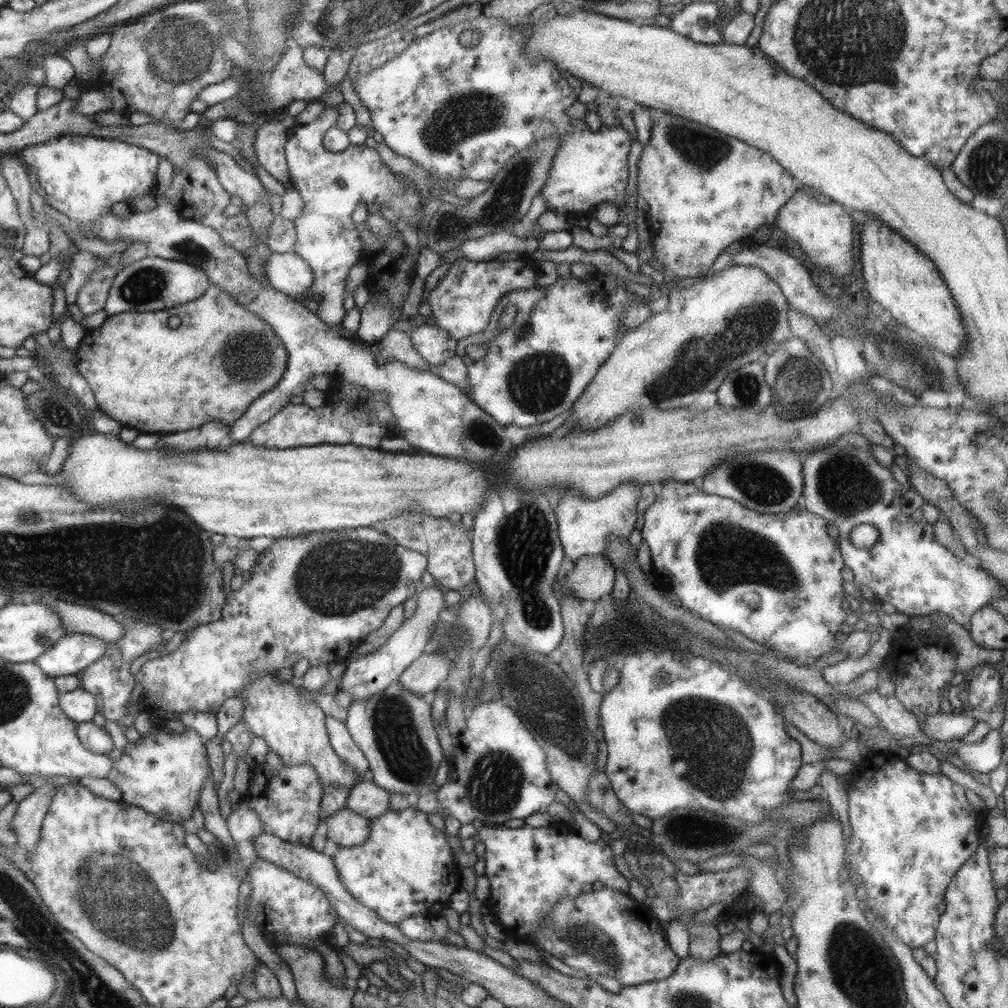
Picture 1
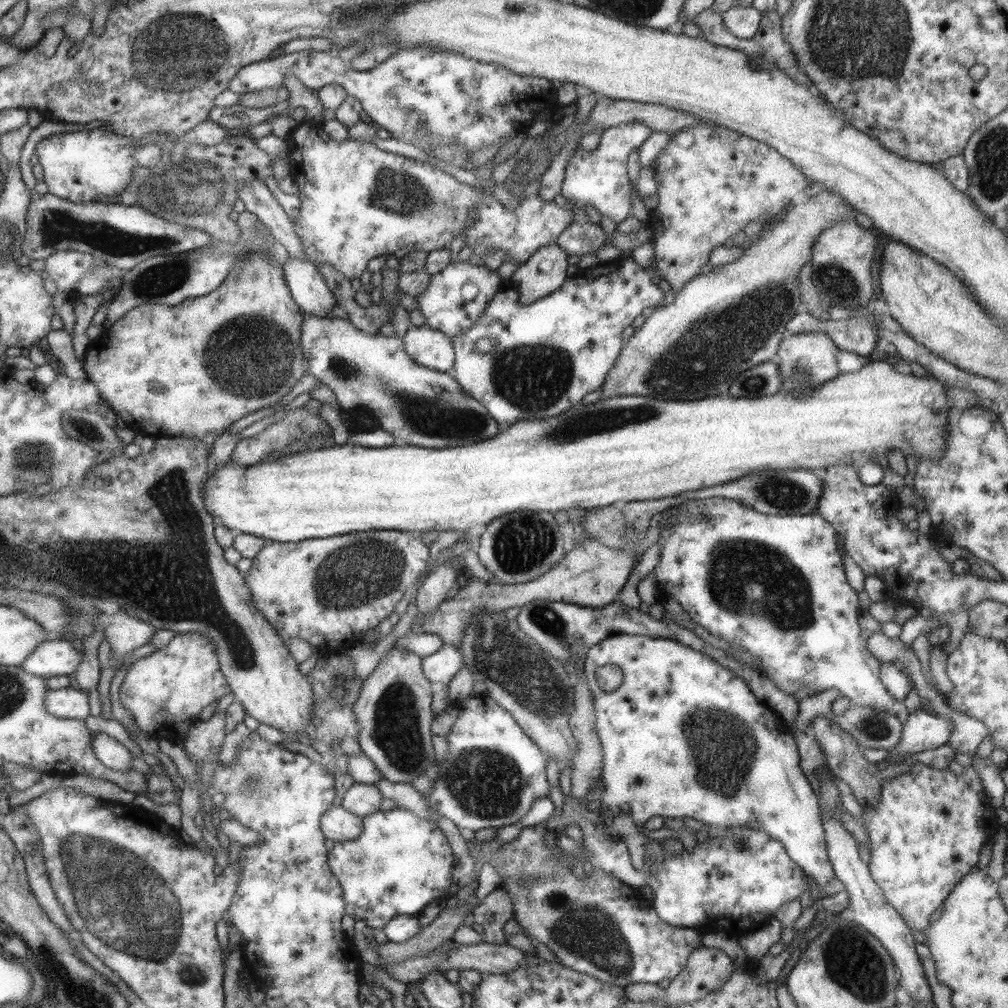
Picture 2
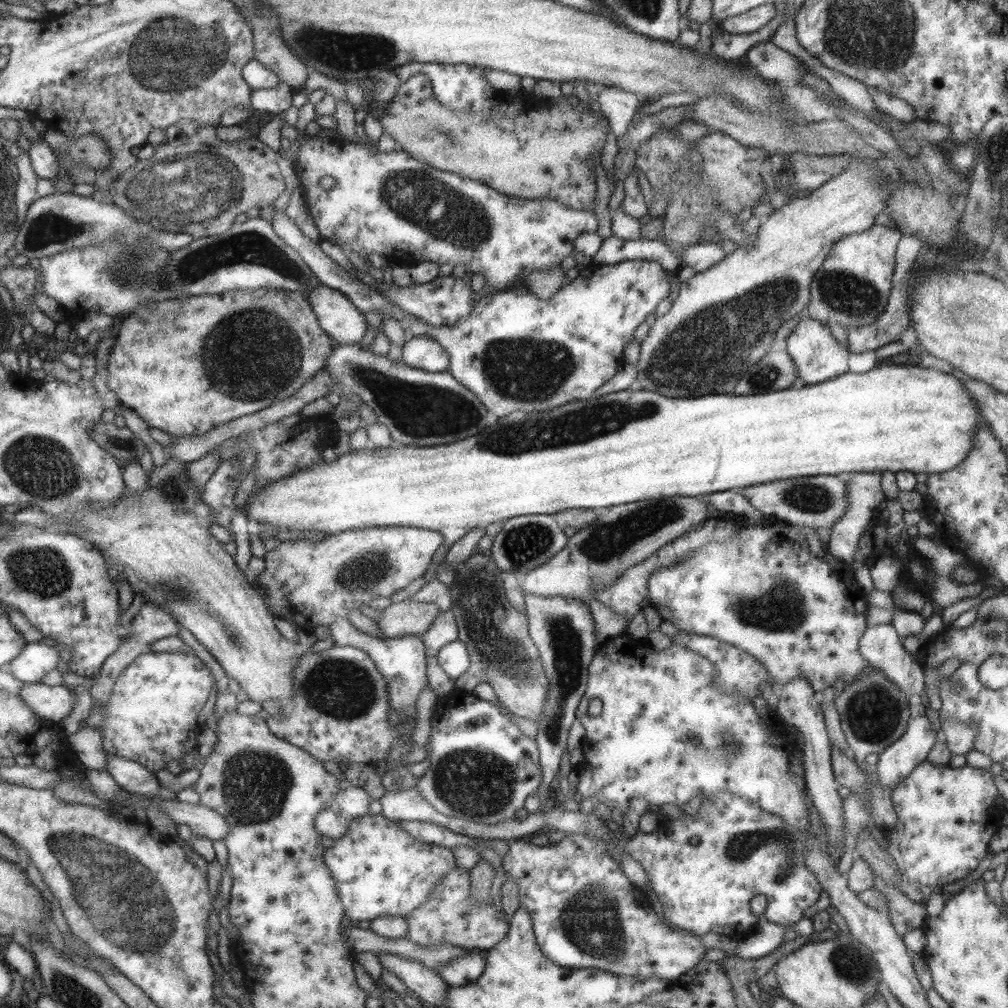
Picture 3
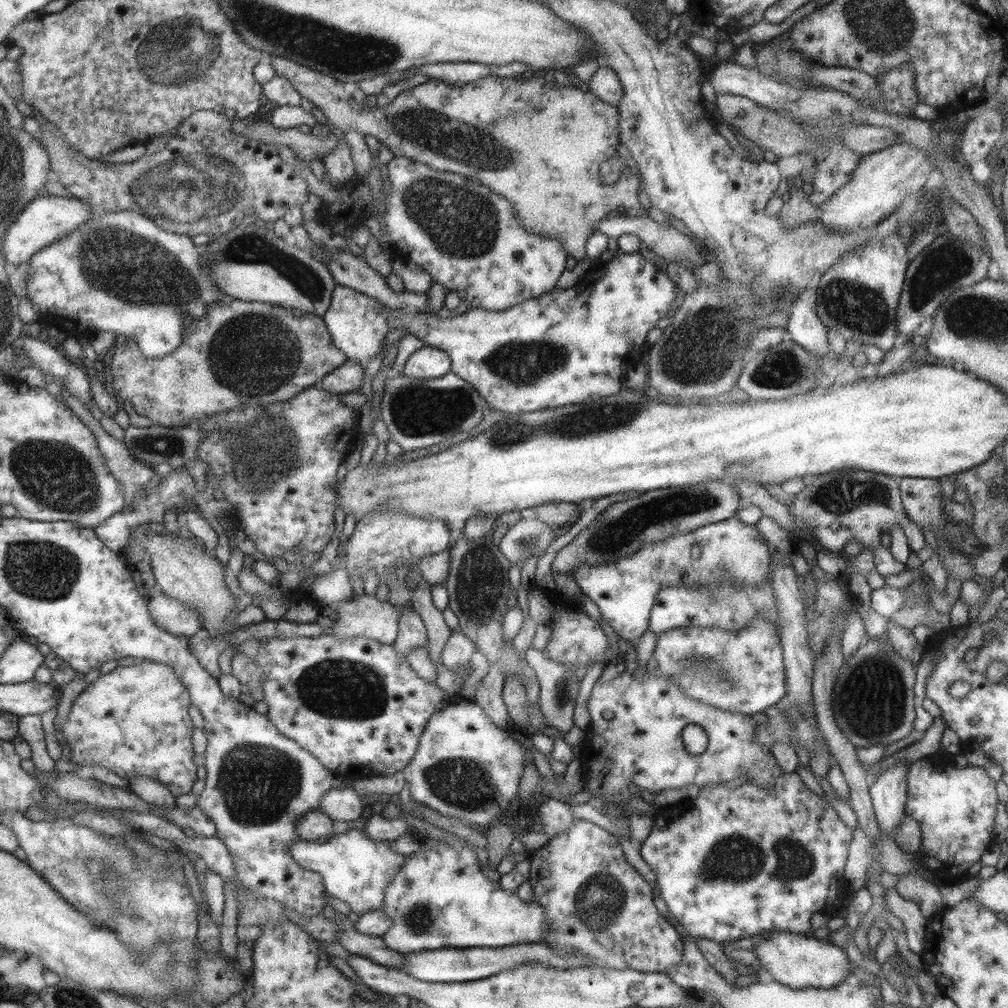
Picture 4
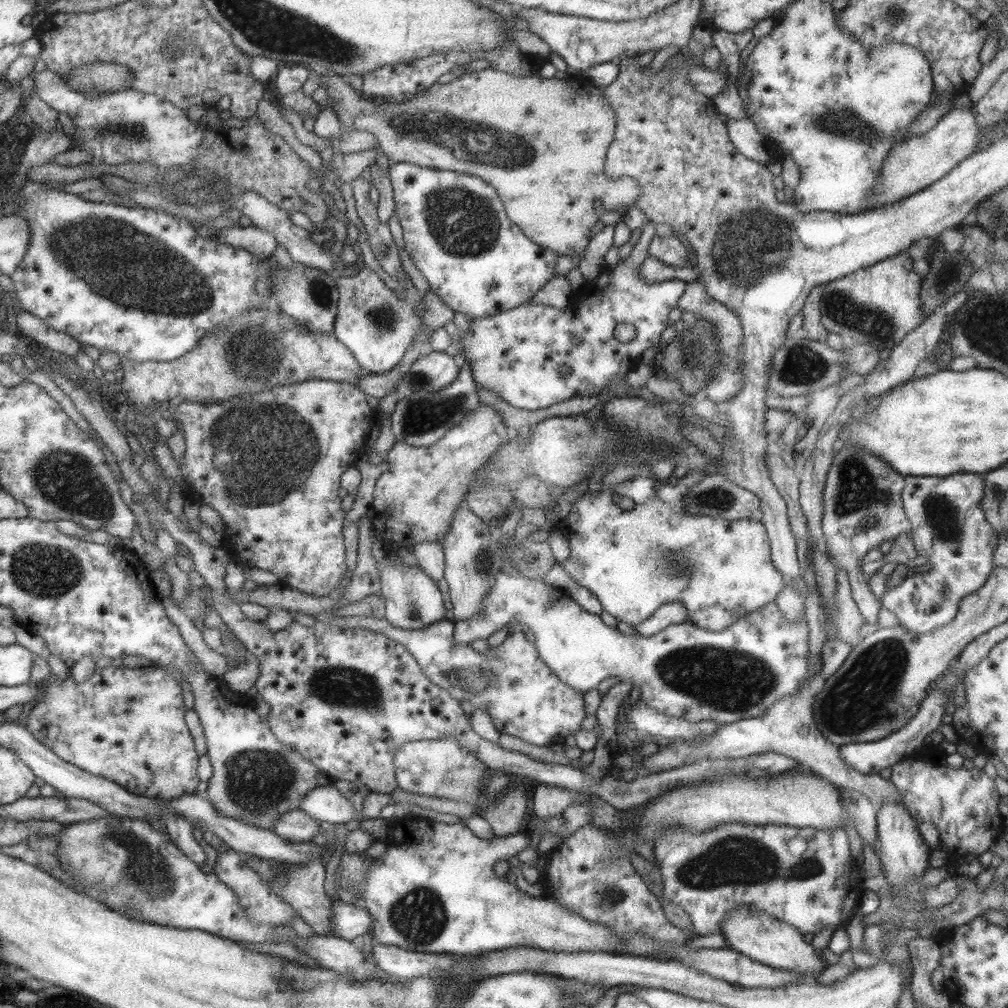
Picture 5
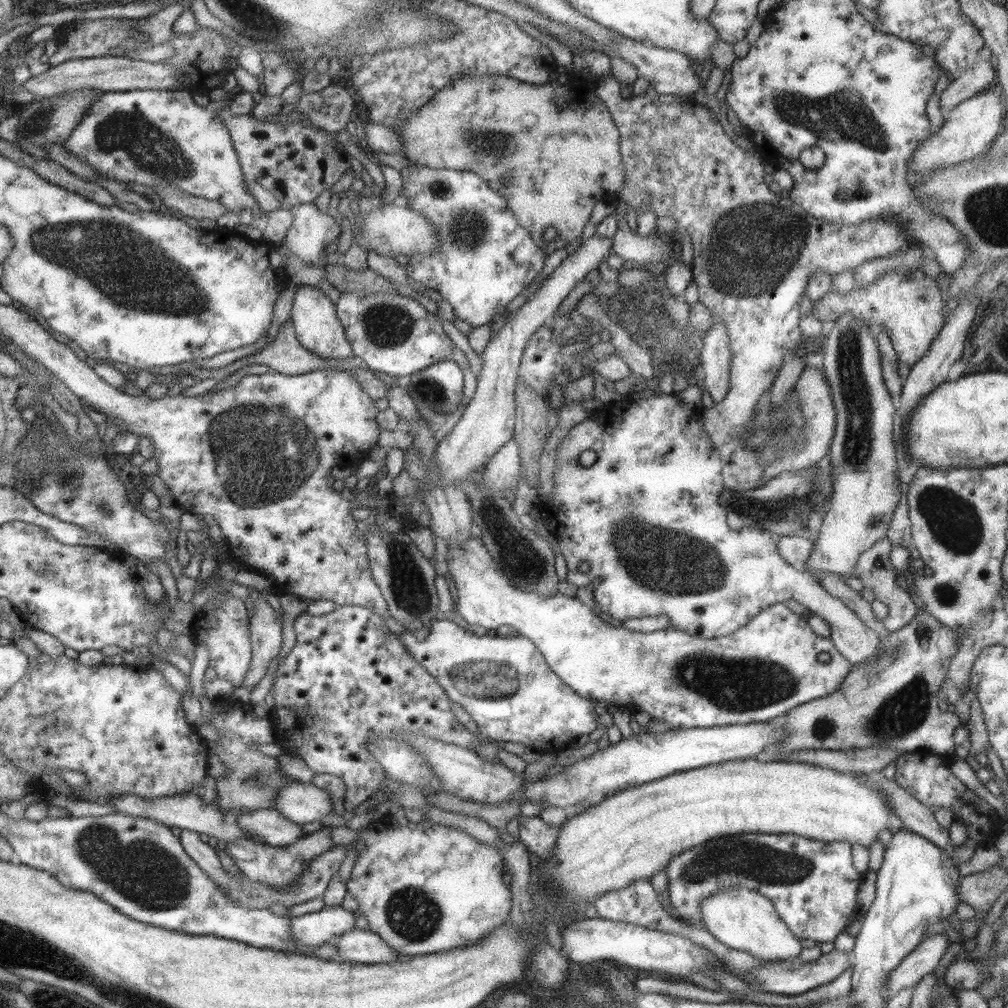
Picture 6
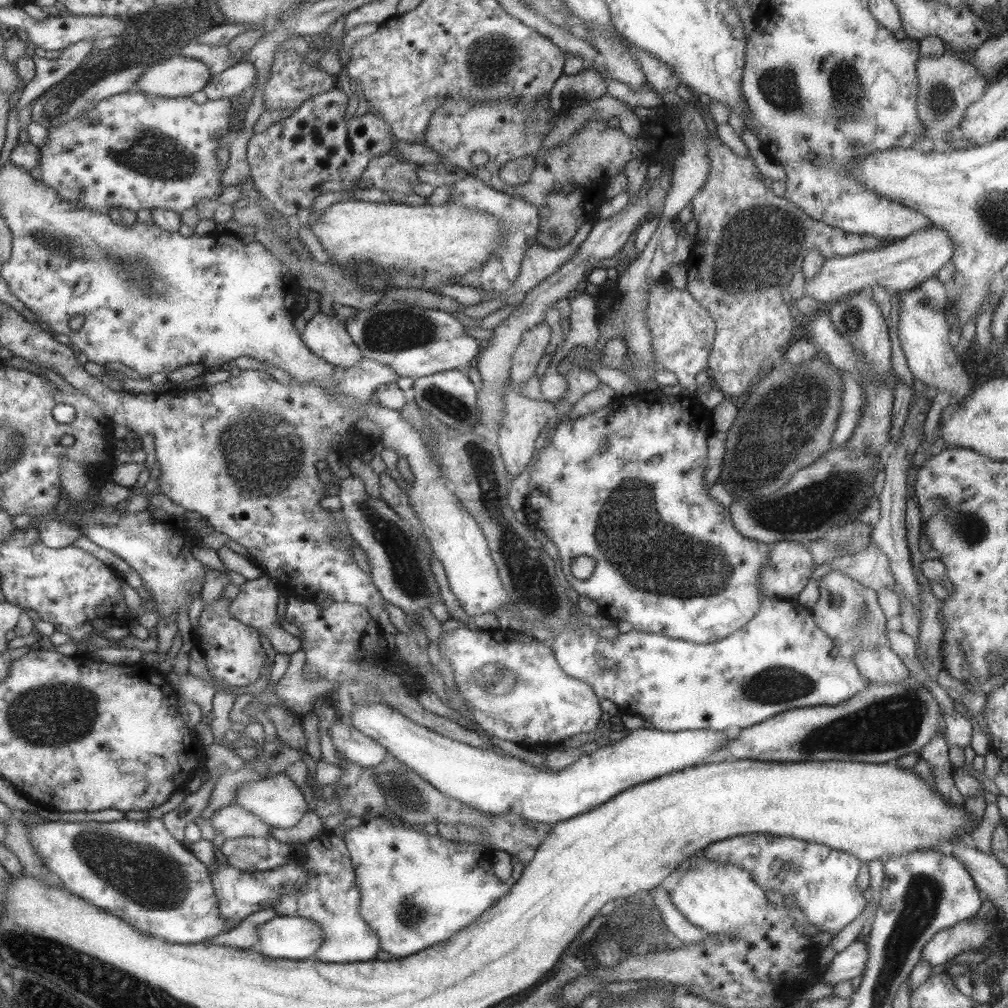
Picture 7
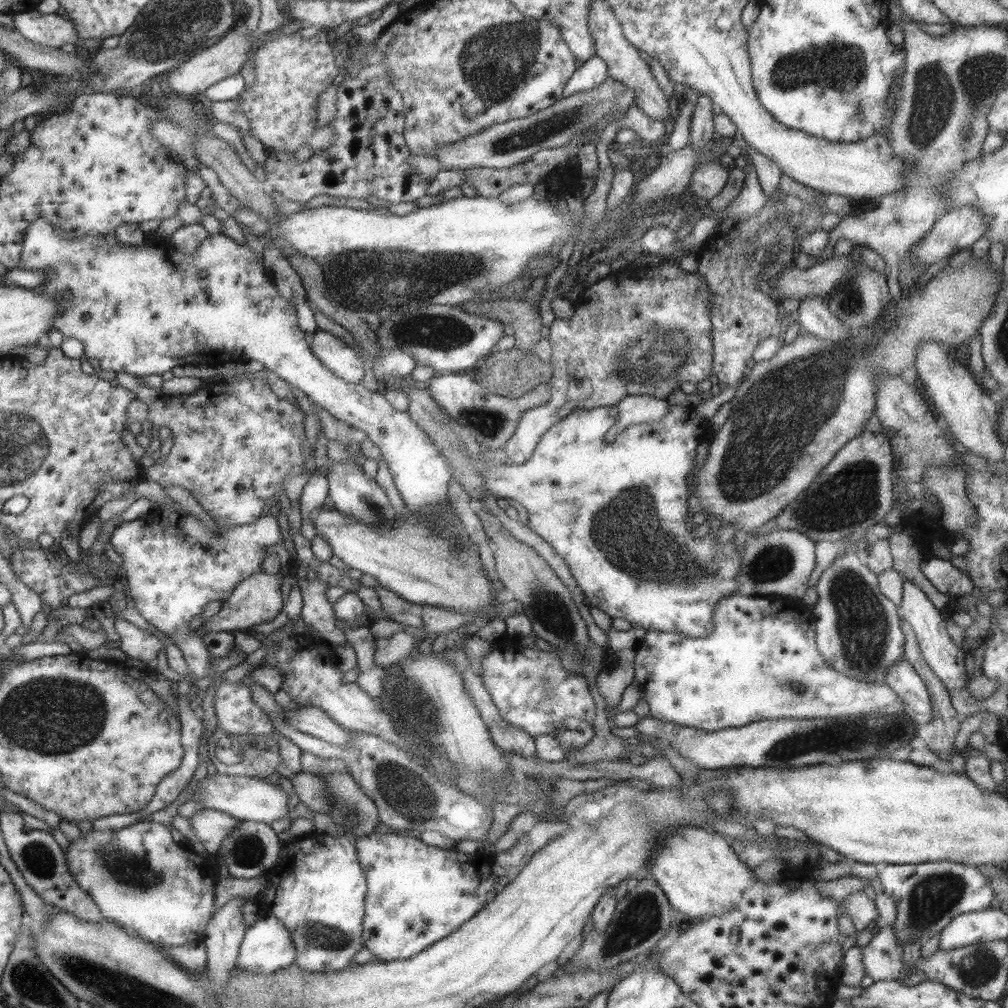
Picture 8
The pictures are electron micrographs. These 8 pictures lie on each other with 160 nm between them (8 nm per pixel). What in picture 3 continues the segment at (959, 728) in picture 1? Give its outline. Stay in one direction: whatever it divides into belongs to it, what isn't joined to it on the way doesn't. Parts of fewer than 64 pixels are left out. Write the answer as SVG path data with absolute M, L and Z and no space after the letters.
M914 711L907 720L903 735L878 754L873 774L884 787L891 790L917 764L926 760L927 753L939 736L931 730L931 722L926 716Z

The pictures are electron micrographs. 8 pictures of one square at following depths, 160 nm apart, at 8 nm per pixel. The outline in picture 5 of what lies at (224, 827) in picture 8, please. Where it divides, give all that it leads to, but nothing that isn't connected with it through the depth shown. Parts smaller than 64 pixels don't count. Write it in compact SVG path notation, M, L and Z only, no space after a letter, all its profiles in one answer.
M290 810L276 820L273 832L289 842L307 843L319 832L319 823L302 810Z

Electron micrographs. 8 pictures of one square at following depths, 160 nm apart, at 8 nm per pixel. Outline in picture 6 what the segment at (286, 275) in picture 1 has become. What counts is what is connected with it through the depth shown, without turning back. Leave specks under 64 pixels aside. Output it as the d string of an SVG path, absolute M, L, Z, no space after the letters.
M343 291L338 294L335 312L350 344L352 356L361 358L365 366L375 372L395 377L405 376L435 361L450 358L451 347L455 347L441 329L441 318L427 312L415 299L399 293Z

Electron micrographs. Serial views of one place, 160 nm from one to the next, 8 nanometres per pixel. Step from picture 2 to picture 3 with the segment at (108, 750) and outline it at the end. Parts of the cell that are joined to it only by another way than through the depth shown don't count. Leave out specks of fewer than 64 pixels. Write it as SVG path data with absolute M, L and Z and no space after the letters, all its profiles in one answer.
M106 755L106 771L109 776L127 792L137 795L159 796L157 779L147 768L138 762L115 756Z

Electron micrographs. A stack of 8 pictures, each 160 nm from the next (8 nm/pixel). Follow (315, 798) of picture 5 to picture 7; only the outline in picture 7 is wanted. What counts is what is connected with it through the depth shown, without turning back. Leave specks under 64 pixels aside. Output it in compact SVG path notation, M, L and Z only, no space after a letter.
M284 773L240 784L237 787L233 803L252 812L265 824L277 828L295 826L301 820L301 816L307 812L307 802L305 802L301 790Z

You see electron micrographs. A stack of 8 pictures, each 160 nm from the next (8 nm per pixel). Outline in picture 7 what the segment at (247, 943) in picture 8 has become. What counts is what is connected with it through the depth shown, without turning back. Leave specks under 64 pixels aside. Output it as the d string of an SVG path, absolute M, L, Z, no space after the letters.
M279 914L255 933L259 941L254 948L263 956L278 959L311 959L324 939L320 926L312 920Z

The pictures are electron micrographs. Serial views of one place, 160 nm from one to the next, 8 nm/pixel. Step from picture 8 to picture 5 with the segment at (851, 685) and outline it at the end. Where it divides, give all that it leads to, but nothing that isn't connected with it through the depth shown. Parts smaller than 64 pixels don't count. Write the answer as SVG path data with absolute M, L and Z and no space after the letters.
M501 571L495 577L489 593L483 597L481 611L469 620L453 622L453 640L470 646L473 640L487 638L503 626L513 623L532 632L535 639L533 645L542 662L563 684L578 690L581 695L596 688L601 680L609 676L617 677L619 681L630 680L632 686L640 688L640 698L647 706L689 723L713 720L722 725L760 716L776 700L794 693L806 679L809 667L805 618L795 623L785 621L774 602L757 608L717 633L695 628L686 622L671 624L650 637L638 634L630 636L605 626L598 615L589 614L586 608L581 608L561 590L545 585L540 580L529 580L519 574L507 575Z

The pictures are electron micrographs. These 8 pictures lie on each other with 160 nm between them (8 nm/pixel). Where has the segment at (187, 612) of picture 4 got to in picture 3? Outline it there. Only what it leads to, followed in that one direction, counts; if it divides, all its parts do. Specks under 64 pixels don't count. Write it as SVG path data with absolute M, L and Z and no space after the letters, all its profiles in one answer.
M143 604L136 616L131 620L125 642L113 654L107 656L101 665L100 671L95 675L94 684L88 688L92 702L106 702L121 671L129 666L129 663L133 662L139 654L144 653L149 643L175 635L177 631L179 631L179 625L171 619L169 614L157 607L153 607L153 604Z

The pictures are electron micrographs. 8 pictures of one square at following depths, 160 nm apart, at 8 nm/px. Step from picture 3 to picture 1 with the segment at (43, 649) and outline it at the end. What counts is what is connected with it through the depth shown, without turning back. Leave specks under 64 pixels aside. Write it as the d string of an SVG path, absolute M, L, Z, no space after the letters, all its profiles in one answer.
M85 633L64 634L33 662L47 676L79 675L88 664L105 654L107 644L96 636Z

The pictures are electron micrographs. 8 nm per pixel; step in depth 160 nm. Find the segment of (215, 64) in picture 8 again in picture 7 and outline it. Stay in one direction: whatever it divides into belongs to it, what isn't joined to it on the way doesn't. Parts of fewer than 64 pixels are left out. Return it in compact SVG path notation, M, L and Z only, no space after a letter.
M173 55L167 60L159 61L150 67L147 67L134 82L137 89L146 95L155 95L163 97L182 97L190 96L193 92L201 90L206 82L209 82L211 75L209 69L201 61L182 57L181 55Z

